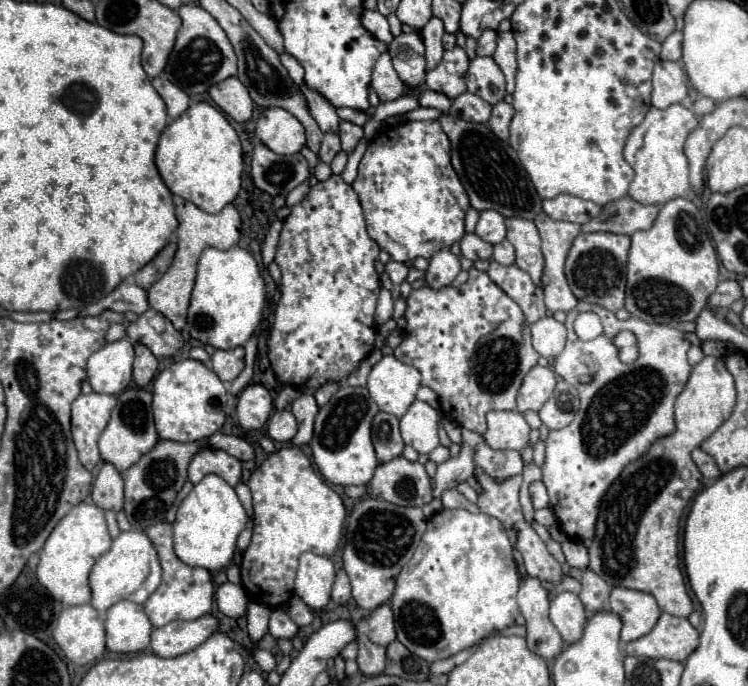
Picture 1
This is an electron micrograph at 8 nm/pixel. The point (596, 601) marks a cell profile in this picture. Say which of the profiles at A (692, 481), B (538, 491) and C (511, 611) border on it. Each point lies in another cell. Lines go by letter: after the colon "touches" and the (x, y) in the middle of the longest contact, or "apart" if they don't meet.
A: touches (600, 576)
B: apart
C: apart

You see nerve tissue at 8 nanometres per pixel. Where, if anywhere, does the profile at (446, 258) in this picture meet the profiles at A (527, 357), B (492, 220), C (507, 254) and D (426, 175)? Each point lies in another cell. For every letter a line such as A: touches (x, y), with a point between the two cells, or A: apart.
A: touches (437, 288)
B: apart
C: apart
D: touches (440, 250)

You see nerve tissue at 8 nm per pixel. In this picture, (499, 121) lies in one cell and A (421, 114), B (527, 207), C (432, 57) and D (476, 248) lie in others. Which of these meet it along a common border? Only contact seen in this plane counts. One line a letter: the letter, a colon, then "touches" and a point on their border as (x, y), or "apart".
A: apart
B: touches (495, 133)
C: apart
D: apart

